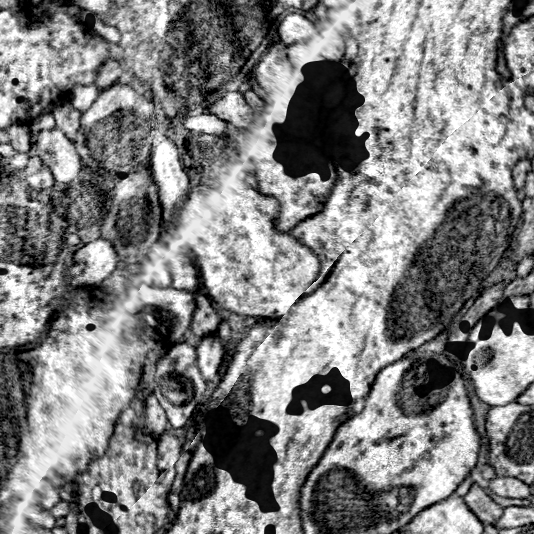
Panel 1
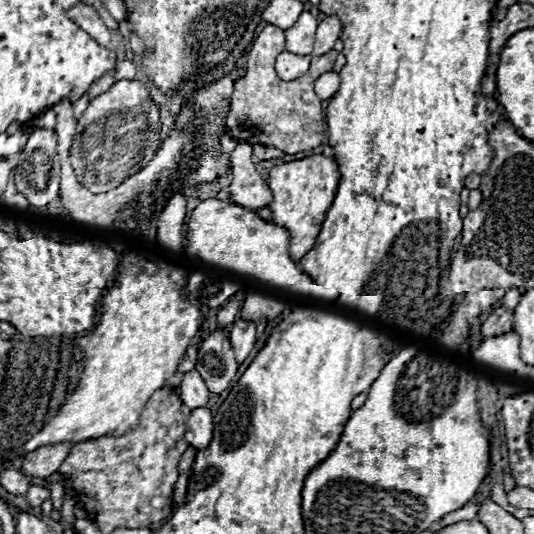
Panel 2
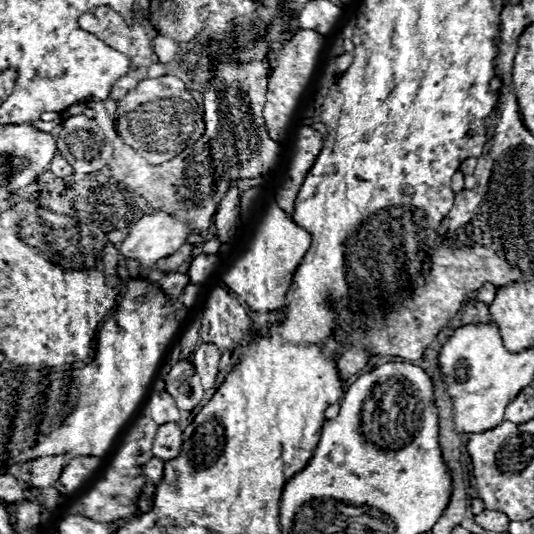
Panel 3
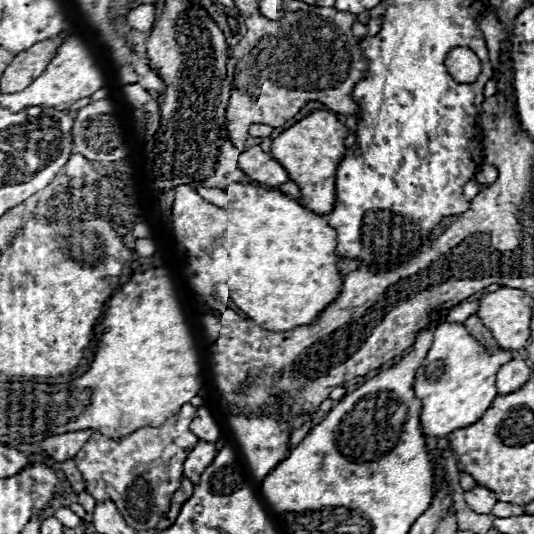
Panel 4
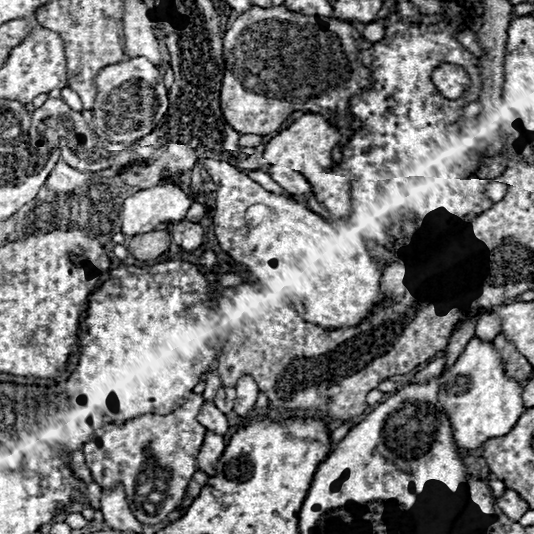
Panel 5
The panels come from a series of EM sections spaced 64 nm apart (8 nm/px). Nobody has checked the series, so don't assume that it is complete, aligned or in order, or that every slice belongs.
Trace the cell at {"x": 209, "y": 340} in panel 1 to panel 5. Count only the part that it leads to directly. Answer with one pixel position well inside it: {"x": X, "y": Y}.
{"x": 247, "y": 393}

